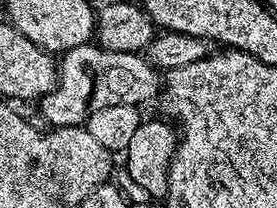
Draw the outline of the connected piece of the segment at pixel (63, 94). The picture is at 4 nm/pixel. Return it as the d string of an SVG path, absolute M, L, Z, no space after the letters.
M89 44L70 48L62 55L56 72L56 86L47 96L39 99L38 106L49 127L84 126L88 117L98 112L98 108L140 108L152 97L153 101L161 90L161 71L154 69L143 53L110 52Z

